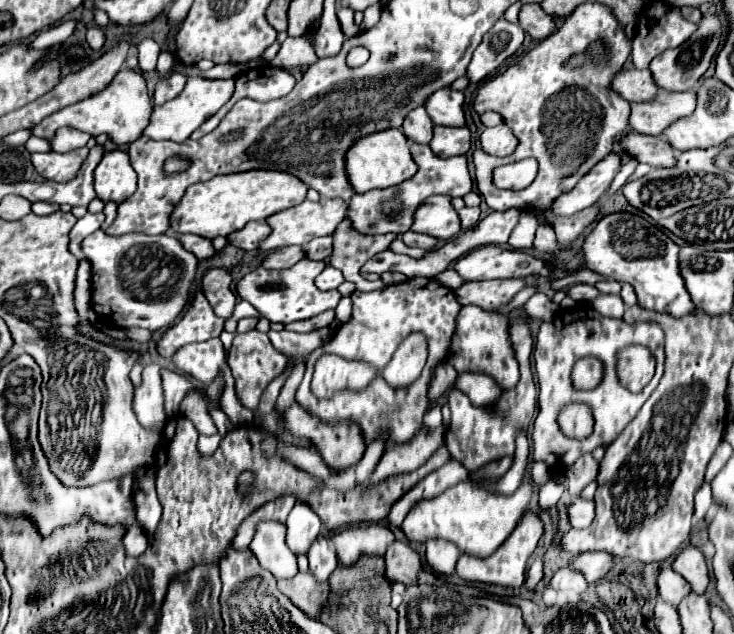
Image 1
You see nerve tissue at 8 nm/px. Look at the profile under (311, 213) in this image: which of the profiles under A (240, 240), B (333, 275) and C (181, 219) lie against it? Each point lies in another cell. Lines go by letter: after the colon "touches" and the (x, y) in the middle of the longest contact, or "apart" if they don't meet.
A: touches (266, 236)
B: apart
C: touches (285, 209)

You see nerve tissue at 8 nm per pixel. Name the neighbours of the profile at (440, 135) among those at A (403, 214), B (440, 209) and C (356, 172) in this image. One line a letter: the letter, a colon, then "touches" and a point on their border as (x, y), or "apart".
A: touches (440, 156)
B: apart
C: apart

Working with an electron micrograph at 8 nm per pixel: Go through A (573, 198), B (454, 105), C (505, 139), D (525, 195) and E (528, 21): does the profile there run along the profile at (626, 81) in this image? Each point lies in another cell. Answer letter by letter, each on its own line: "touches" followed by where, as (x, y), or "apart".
A: apart
B: apart
C: apart
D: touches (614, 90)
E: apart

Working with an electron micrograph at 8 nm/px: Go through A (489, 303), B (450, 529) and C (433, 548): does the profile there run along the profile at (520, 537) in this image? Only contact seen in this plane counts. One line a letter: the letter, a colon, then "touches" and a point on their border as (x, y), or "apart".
A: apart
B: touches (502, 544)
C: touches (456, 564)

